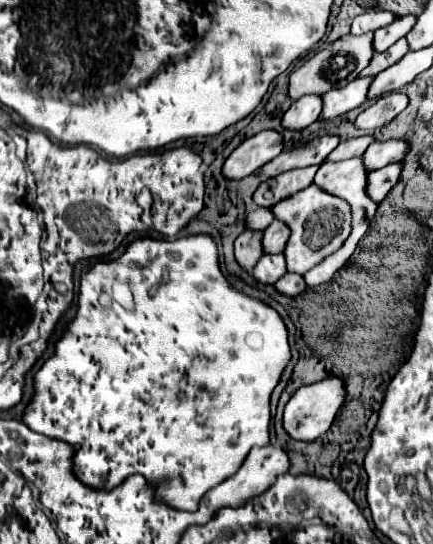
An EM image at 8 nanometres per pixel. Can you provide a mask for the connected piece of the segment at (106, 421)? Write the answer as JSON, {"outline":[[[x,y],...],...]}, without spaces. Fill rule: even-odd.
{"outline":[[[188,234],[188,236],[178,238],[178,240],[176,240],[176,238],[174,238],[174,240],[170,240],[170,238],[150,238],[150,236],[132,240],[132,242],[126,246],[126,250],[124,250],[124,254],[122,254],[120,258],[110,262],[98,261],[92,267],[90,266],[88,271],[82,274],[77,305],[77,314],[74,316],[74,320],[66,324],[66,330],[64,330],[62,338],[58,338],[56,344],[54,344],[54,354],[52,354],[52,356],[42,364],[42,368],[34,374],[34,394],[32,394],[32,400],[28,402],[28,406],[26,406],[24,414],[22,414],[22,422],[24,422],[28,428],[32,428],[34,432],[40,432],[40,434],[44,434],[44,436],[48,436],[48,438],[56,438],[56,440],[68,442],[70,446],[76,446],[74,456],[72,456],[72,464],[76,464],[76,466],[72,466],[72,470],[74,470],[76,478],[78,478],[80,482],[84,482],[86,486],[90,486],[90,488],[94,488],[94,490],[114,490],[114,488],[116,488],[118,484],[122,484],[130,474],[142,474],[142,476],[146,478],[146,482],[156,488],[156,492],[154,492],[154,500],[156,500],[156,502],[164,502],[164,504],[168,504],[170,508],[176,508],[176,510],[196,512],[200,498],[202,498],[208,490],[212,490],[214,486],[222,484],[224,478],[230,478],[232,474],[236,474],[236,470],[242,466],[242,462],[244,462],[244,458],[246,458],[246,454],[250,452],[252,446],[264,446],[264,444],[270,442],[270,408],[268,408],[268,406],[270,406],[270,394],[272,394],[272,390],[276,388],[276,384],[280,382],[280,376],[282,376],[282,372],[286,370],[286,366],[288,366],[288,362],[290,362],[290,358],[292,358],[292,352],[290,352],[290,348],[288,348],[288,344],[286,344],[286,342],[288,342],[288,328],[286,328],[284,320],[280,318],[280,314],[278,314],[274,308],[270,308],[270,306],[264,304],[262,300],[250,298],[250,294],[244,294],[242,290],[238,290],[238,288],[230,282],[230,278],[222,274],[222,270],[220,270],[220,258],[218,258],[218,246],[216,246],[216,242],[214,242],[214,238],[212,238],[210,234]],[[116,282],[118,282],[118,284],[124,284],[124,286],[126,286],[126,282],[128,282],[128,288],[130,288],[130,292],[132,292],[132,296],[134,296],[134,308],[132,308],[132,310],[126,310],[122,304],[118,304],[118,302],[114,302],[114,300],[112,300],[110,306],[104,304],[104,302],[106,302],[104,298],[108,298],[108,296],[102,296],[102,292],[112,292],[112,288],[116,288],[116,286],[114,286]]]}

